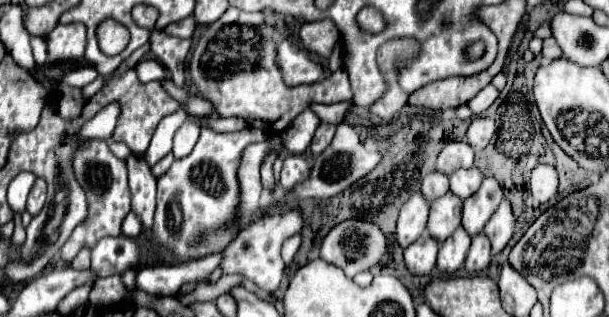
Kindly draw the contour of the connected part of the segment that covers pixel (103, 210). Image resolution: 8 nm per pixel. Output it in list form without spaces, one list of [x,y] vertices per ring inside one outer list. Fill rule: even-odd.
[[[87,140],[81,148],[77,148],[71,156],[71,162],[75,162],[75,178],[79,186],[87,194],[87,218],[83,224],[79,224],[73,230],[73,236],[65,242],[61,248],[61,260],[65,264],[71,264],[73,258],[83,248],[93,248],[101,238],[105,236],[119,236],[121,234],[121,222],[131,212],[131,198],[129,198],[129,186],[127,186],[127,166],[125,160],[119,160],[111,154],[105,142],[101,140]]]

